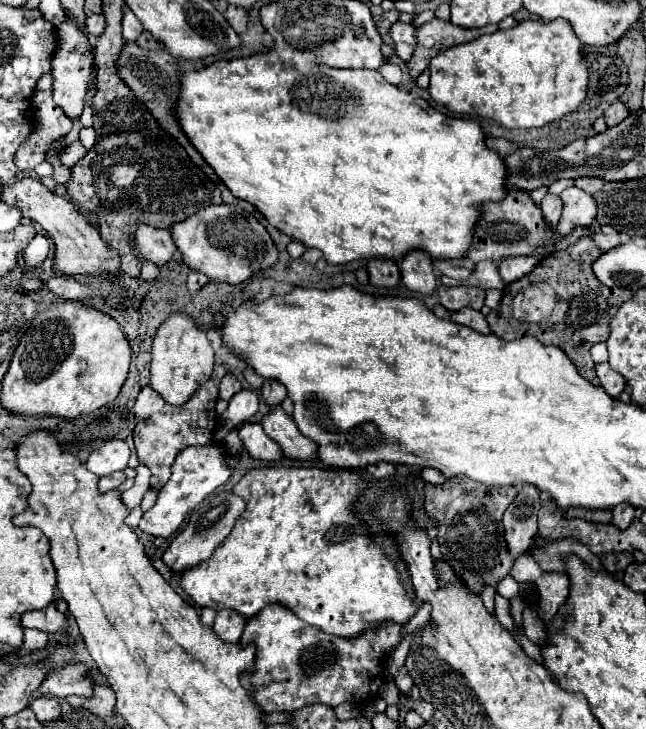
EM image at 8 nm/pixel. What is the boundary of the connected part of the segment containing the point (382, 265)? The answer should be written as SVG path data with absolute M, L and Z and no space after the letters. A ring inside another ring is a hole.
M370 260L368 274L374 288L396 288L400 282L398 264L392 260Z

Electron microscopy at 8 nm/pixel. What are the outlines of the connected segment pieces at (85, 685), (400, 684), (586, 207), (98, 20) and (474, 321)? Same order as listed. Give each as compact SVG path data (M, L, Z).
M76 664L76 666L64 666L62 670L50 672L40 688L40 696L52 696L52 698L66 698L70 694L78 694L84 698L92 696L92 678L88 678L88 666Z
M400 668L400 680L394 680L394 684L396 684L398 692L404 694L404 696L408 696L410 694L410 688L414 686L414 682L412 682L410 674L406 672L406 668Z
M572 186L568 190L564 190L562 194L564 200L564 210L562 210L562 218L556 226L556 232L560 236L570 234L570 228L574 226L590 226L598 214L598 206L596 200L584 192L578 186Z
M92 14L92 16L86 18L86 28L88 28L88 34L92 38L98 38L104 32L104 28L106 28L106 18L102 14L100 16Z
M464 308L464 310L458 310L452 314L452 320L456 324L462 324L462 326L468 326L468 328L474 328L476 332L480 334L490 334L490 326L486 322L486 318L478 312L478 310L472 310L472 308Z

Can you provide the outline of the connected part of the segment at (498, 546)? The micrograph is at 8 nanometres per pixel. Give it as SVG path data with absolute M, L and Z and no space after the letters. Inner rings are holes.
M454 476L444 484L424 482L424 508L440 522L436 540L440 544L444 562L456 572L456 576L460 576L462 584L472 594L480 596L486 586L496 586L514 564L514 558L506 550L502 528L502 514L514 498L514 486L488 488L468 480L468 476Z

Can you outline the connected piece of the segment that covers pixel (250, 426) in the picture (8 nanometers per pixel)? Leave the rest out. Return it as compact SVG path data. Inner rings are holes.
M246 422L240 426L238 430L238 436L242 440L242 444L246 446L246 450L250 452L252 458L258 458L258 460L280 460L282 458L282 450L280 446L268 438L262 430L262 426L258 422Z

